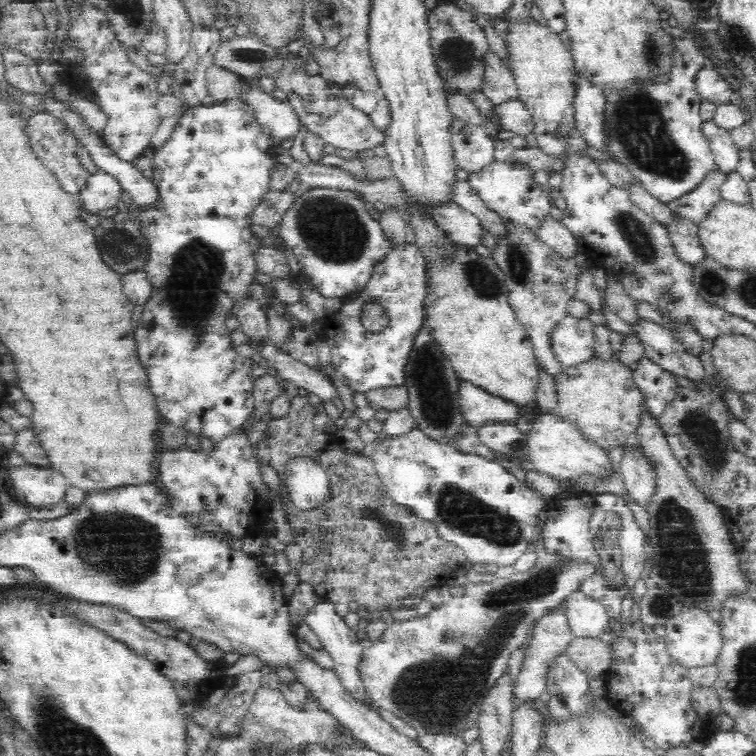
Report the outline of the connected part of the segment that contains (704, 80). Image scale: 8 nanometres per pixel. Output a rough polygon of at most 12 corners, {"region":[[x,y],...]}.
{"region":[[713,65],[698,72],[698,95],[716,107],[736,100],[734,85]]}

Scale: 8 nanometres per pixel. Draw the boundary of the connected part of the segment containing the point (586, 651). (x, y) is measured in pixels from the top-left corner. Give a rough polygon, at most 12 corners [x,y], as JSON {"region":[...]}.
{"region":[[573,636],[566,650],[589,678],[603,678],[610,648],[599,637]]}

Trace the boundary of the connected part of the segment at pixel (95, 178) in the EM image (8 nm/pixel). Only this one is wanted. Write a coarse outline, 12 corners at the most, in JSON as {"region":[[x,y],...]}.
{"region":[[98,170],[78,194],[86,210],[114,207],[123,188]]}

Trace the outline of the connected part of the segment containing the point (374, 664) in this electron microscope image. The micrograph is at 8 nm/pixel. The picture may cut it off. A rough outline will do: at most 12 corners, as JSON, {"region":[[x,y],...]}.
{"region":[[549,552],[361,646],[369,702],[462,734],[596,573]]}

